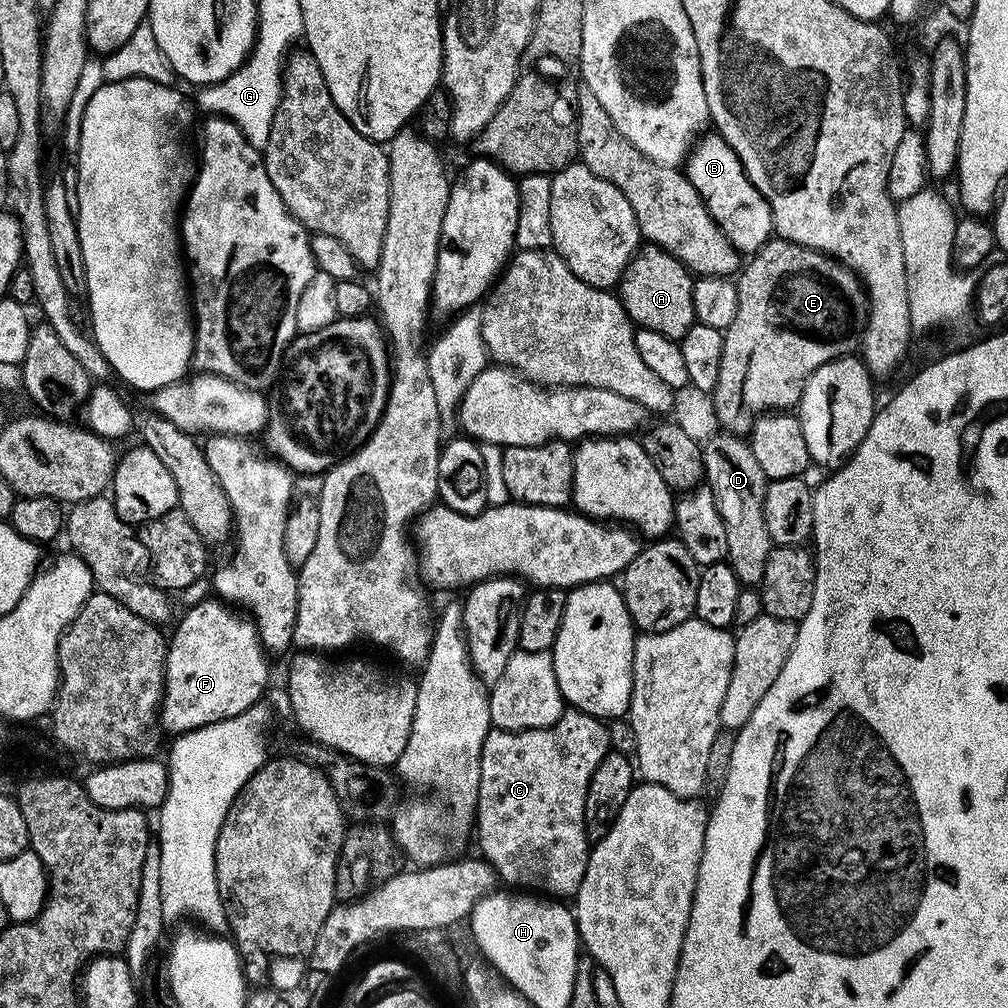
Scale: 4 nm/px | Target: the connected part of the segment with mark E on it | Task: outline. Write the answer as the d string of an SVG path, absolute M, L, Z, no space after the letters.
M773 238L767 244L763 244L760 251L755 253L749 260L752 261L749 264L747 261L739 273L739 276L741 275L740 280L735 281L738 310L736 311L734 322L730 322L730 326L723 329L722 367L718 370L718 386L714 386L714 390L710 393L719 427L725 433L731 433L741 438L747 437L751 433L753 424L756 423L761 414L772 414L777 410L795 409L800 403L806 382L814 374L814 370L826 366L832 360L840 360L844 356L853 355L859 349L862 313L868 306L867 295L857 276L833 260L832 257L826 256L822 252L815 252L812 248L795 244L789 240Z

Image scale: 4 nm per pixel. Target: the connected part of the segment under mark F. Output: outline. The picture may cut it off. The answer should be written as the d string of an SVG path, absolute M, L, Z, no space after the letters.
M215 598L191 605L168 640L158 724L171 734L193 732L248 711L269 687L268 660L251 619L235 616Z

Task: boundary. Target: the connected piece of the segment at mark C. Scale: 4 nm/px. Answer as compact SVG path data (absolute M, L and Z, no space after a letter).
M572 706L565 710L561 715L551 724L548 728L524 728L521 732L510 732L506 728L497 728L495 726L489 728L486 734L486 742L482 742L482 762L480 763L480 781L478 782L478 802L476 803L476 819L474 821L474 836L475 839L480 839L480 852L479 855L483 859L487 860L490 867L492 867L493 872L496 873L497 877L501 881L505 880L505 885L508 886L520 886L516 884L525 884L525 889L535 890L540 894L547 894L552 898L564 898L560 896L568 896L568 898L575 897L576 891L580 888L580 883L582 878L586 874L586 866L588 865L588 853L590 851L590 841L588 839L588 833L584 826L584 811L586 810L586 790L590 786L590 778L594 774L594 770L598 770L598 762L602 760L605 754L610 751L609 741L608 741L608 725L599 716L592 716L588 712L581 712L579 708Z

